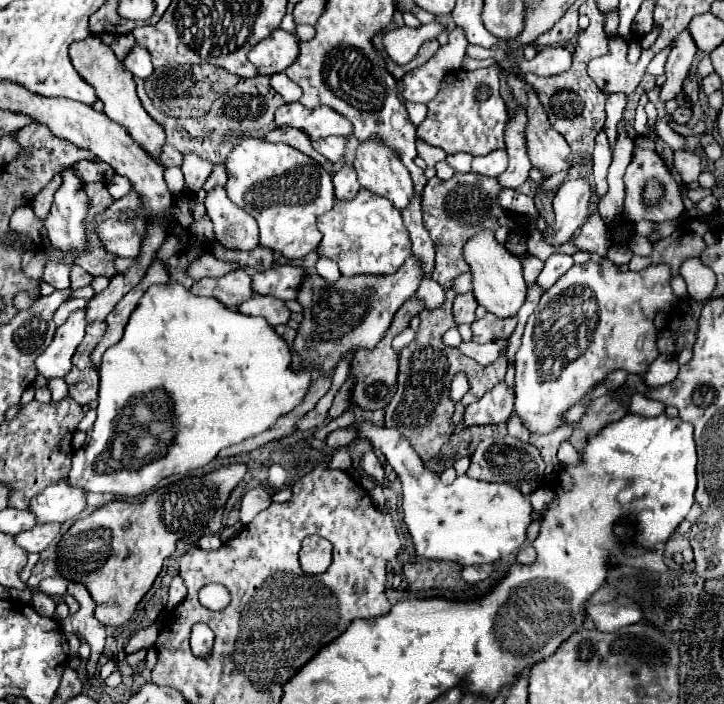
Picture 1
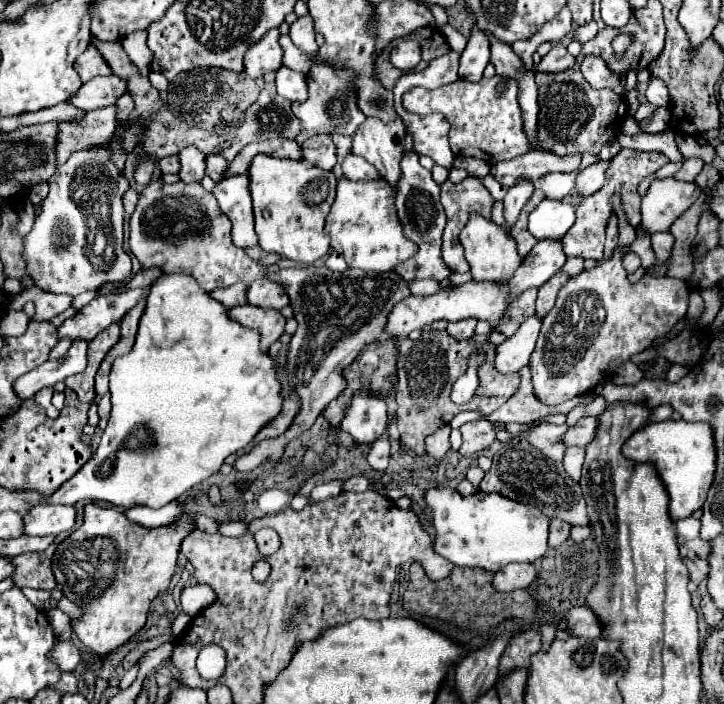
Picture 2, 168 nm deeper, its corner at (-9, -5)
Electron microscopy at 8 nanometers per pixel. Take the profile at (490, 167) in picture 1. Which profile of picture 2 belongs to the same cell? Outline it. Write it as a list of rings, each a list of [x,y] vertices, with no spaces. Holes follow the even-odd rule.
[[[530,149],[530,153],[524,153],[522,157],[514,157],[510,161],[502,161],[498,165],[492,165],[490,173],[506,187],[516,185],[520,179],[536,181],[546,173],[570,173],[576,171],[580,165],[580,155],[566,155],[558,157],[546,151],[536,151]]]

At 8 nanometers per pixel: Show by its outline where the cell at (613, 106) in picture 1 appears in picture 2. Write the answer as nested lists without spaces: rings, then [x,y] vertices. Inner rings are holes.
[[[600,161],[600,163],[596,163],[596,165],[592,165],[592,167],[578,173],[576,191],[578,191],[580,197],[590,197],[592,193],[602,189],[606,167],[608,167],[608,161]]]

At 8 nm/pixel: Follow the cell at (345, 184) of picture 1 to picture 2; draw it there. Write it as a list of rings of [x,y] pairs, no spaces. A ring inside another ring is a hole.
[[[348,153],[348,157],[342,163],[342,171],[352,181],[358,181],[358,179],[368,179],[370,181],[370,179],[378,177],[378,171],[374,169],[374,165],[370,165],[366,159],[362,159],[354,153]]]

